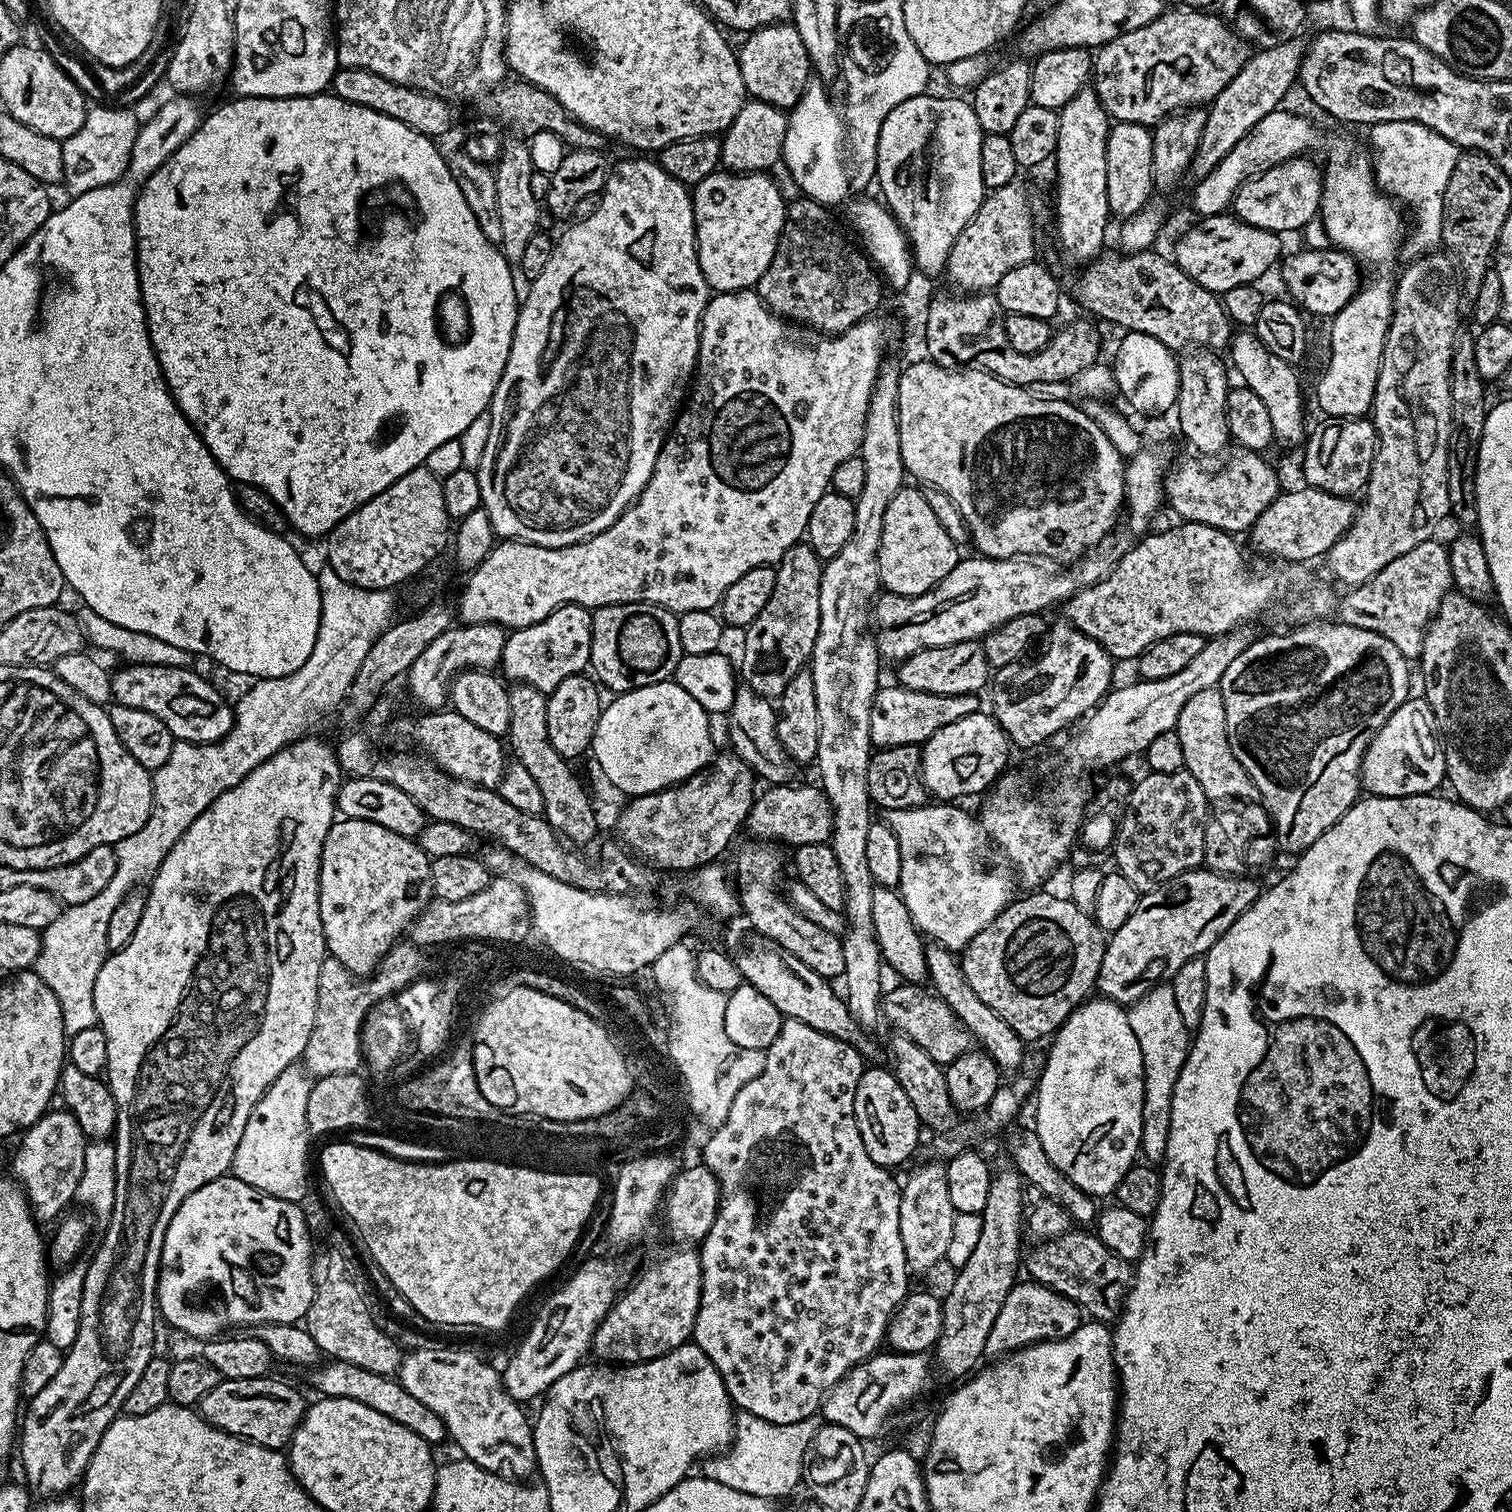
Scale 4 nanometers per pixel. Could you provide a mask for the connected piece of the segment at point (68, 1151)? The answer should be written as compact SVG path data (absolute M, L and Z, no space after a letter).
M59 1111L45 1112L39 1120L24 1129L19 1137L20 1149L17 1150L10 1169L20 1187L28 1193L32 1215L40 1222L52 1219L55 1221L65 1211L63 1208L75 1201L86 1159L89 1139L84 1135L82 1126L78 1126L72 1112Z

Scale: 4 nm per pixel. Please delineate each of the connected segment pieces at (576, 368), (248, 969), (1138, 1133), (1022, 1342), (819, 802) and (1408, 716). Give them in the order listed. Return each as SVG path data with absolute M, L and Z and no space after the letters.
M640 159L644 160L624 160L617 168L615 165L609 171L608 179L604 181L603 189L600 192L601 206L594 214L590 215L590 218L586 218L585 221L575 221L572 224L573 228L566 229L564 237L561 240L557 239L555 241L552 253L550 254L550 262L546 262L546 270L542 270L542 274L538 274L538 278L527 285L528 297L525 300L523 297L522 303L519 305L516 313L516 325L514 326L508 361L504 367L502 378L492 395L490 405L490 415L492 417L492 421L490 422L490 438L486 438L486 451L482 453L482 462L478 469L480 489L482 490L482 506L490 518L490 526L494 526L497 537L505 540L525 540L527 544L537 544L538 546L546 546L547 548L565 548L571 544L580 544L583 540L588 540L591 536L599 534L599 532L605 532L638 499L640 492L648 485L648 479L656 465L660 448L664 445L665 435L671 429L682 405L685 403L686 393L689 391L694 379L696 359L700 357L700 320L704 317L704 311L710 299L710 289L700 269L698 254L696 253L696 215L692 212L692 197L685 184L678 182L678 178L666 174L666 170L662 170L662 166L655 159Z
M309 734L303 740L295 740L293 744L278 750L278 754L262 762L262 766L250 770L250 774L246 774L246 778L242 778L238 786L223 792L186 829L182 838L178 838L178 842L169 850L151 877L152 889L147 889L146 910L142 910L142 922L138 922L134 938L130 938L124 948L115 949L104 961L102 970L98 970L98 982L94 982L94 1010L98 1027L106 1034L106 1083L112 1089L112 1097L116 1103L114 1210L103 1225L104 1237L101 1238L96 1253L93 1254L92 1260L87 1261L88 1269L82 1286L82 1310L74 1342L64 1352L64 1361L58 1374L54 1374L54 1378L50 1378L50 1382L46 1382L46 1386L42 1386L42 1390L38 1390L38 1394L27 1401L26 1411L22 1416L22 1427L18 1432L18 1452L20 1448L20 1460L24 1463L23 1479L37 1497L51 1498L67 1493L75 1484L77 1487L83 1481L84 1472L92 1460L94 1450L98 1450L102 1434L111 1426L112 1421L121 1415L126 1394L134 1390L134 1382L138 1382L146 1362L150 1362L154 1355L152 1347L156 1344L156 1320L158 1324L156 1287L160 1281L162 1246L166 1242L170 1218L174 1218L178 1206L182 1206L182 1202L187 1196L194 1194L194 1190L206 1186L206 1182L214 1182L231 1169L234 1150L238 1150L238 1141L242 1138L242 1130L246 1130L246 1122L254 1106L274 1082L274 1078L278 1078L282 1070L293 1067L303 1057L306 1042L310 1042L318 1006L318 970L326 958L320 917L320 859L326 834L330 834L338 816L336 795L340 792L341 783L342 773L340 764L336 761L335 747L319 740L315 734Z
M1089 998L1074 1009L1060 1031L1055 1033L1051 1044L1048 1061L1043 1061L1034 1093L1034 1130L1042 1142L1042 1150L1046 1150L1046 1158L1050 1158L1056 1169L1074 1182L1078 1190L1093 1198L1111 1197L1118 1182L1122 1182L1122 1174L1132 1168L1141 1151L1144 1105L1142 1046L1138 1046L1138 1038L1134 1038L1134 1030L1130 1030L1127 1011L1113 1000L1103 998Z
M1031 1278L1025 1281L1025 1284L1024 1281L1016 1283L1006 1294L1006 1302L1002 1302L1002 1310L998 1310L994 1326L990 1326L990 1335L986 1338L984 1347L985 1357L1008 1356L1019 1348L1040 1344L1043 1340L1061 1340L1080 1328L1082 1309L1074 1301Z
M777 784L766 788L766 792L753 801L745 820L745 831L763 841L782 840L791 847L810 845L811 842L827 843L831 839L833 810L821 787L798 784Z
M1406 699L1390 714L1364 751L1360 763L1363 791L1373 796L1422 796L1435 793L1439 789L1436 787L1445 780L1444 745L1428 701Z

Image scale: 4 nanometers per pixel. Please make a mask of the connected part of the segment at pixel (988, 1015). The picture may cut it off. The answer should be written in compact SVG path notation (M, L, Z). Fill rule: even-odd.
M938 943L925 947L924 953L928 967L927 979L932 980L931 991L940 996L942 1002L950 1006L950 1010L954 1010L956 1017L964 1023L965 1030L972 1035L973 1041L987 1052L989 1058L1005 1073L1012 1074L1023 1069L1026 1041L1018 1034L1014 1034L1014 1030L1010 1030L1010 1025L1002 1018L998 1018L998 1014L994 1014L994 1010L990 1010L990 1006L986 1006L986 1002L982 1002L982 998L974 994L974 990L970 990L970 982L966 982L962 974L957 953Z

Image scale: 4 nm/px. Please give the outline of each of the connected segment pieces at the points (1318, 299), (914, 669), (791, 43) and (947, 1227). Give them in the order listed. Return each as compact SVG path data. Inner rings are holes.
M1325 246L1322 249L1308 248L1303 251L1296 252L1288 261L1287 259L1283 261L1284 284L1289 292L1287 295L1305 313L1313 312L1314 315L1325 318L1337 316L1356 297L1356 293L1362 287L1361 265L1355 256L1349 256L1335 246Z
M980 640L954 642L941 648L918 650L908 660L899 661L896 672L899 687L918 690L922 694L980 694L989 687L990 669Z
M795 23L765 24L743 37L744 45L738 48L744 91L751 99L761 100L775 108L791 110L804 97L813 79L812 63L806 54L806 42L798 34Z
M943 1163L924 1164L916 1168L903 1181L900 1189L900 1213L898 1214L898 1230L902 1230L902 1250L906 1250L906 1262L909 1273L928 1272L936 1263L943 1261L953 1237L954 1222L957 1212L954 1202L950 1202L950 1182L946 1182L947 1167Z

